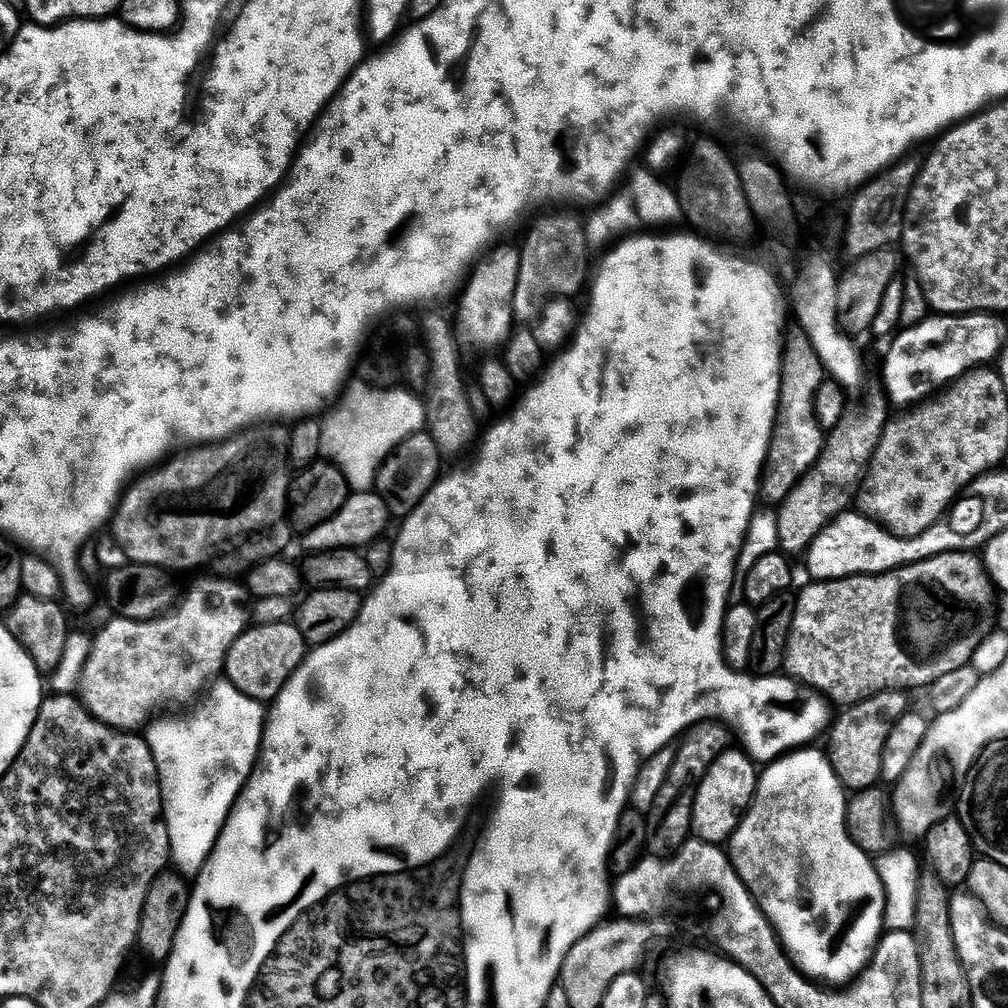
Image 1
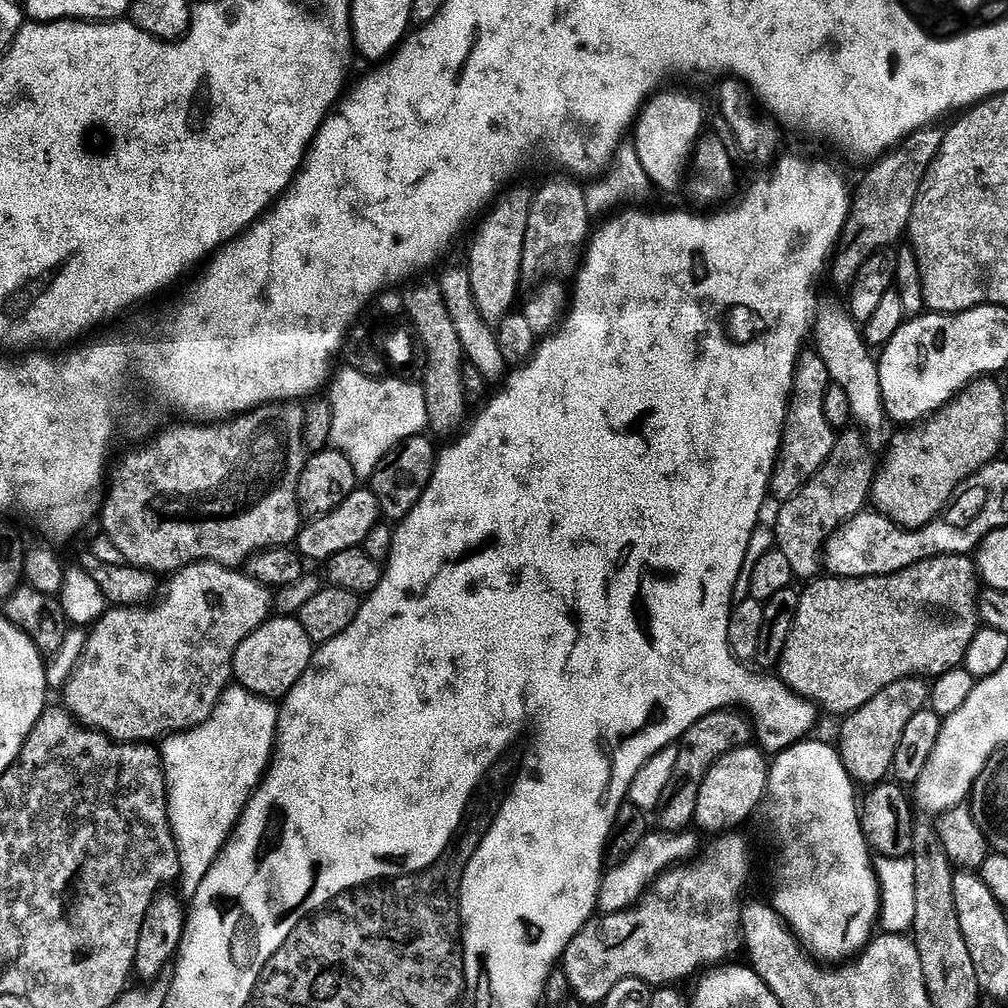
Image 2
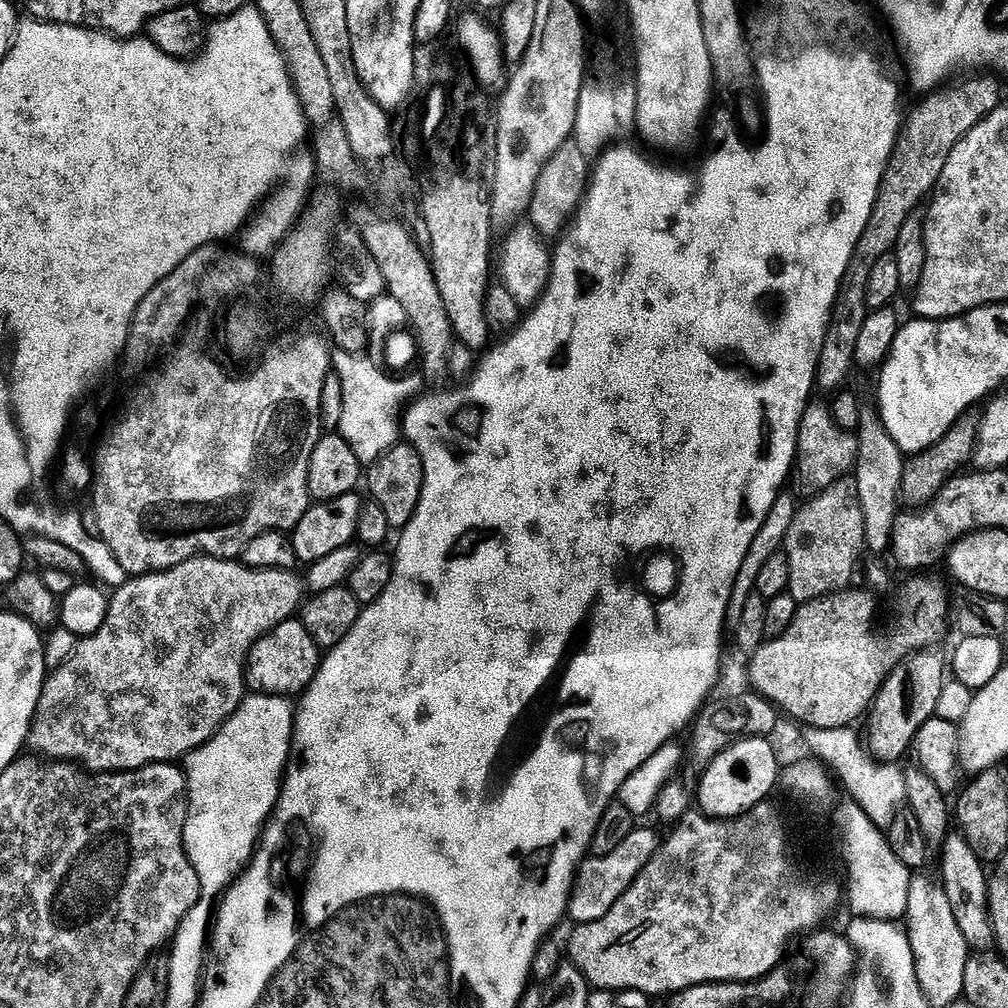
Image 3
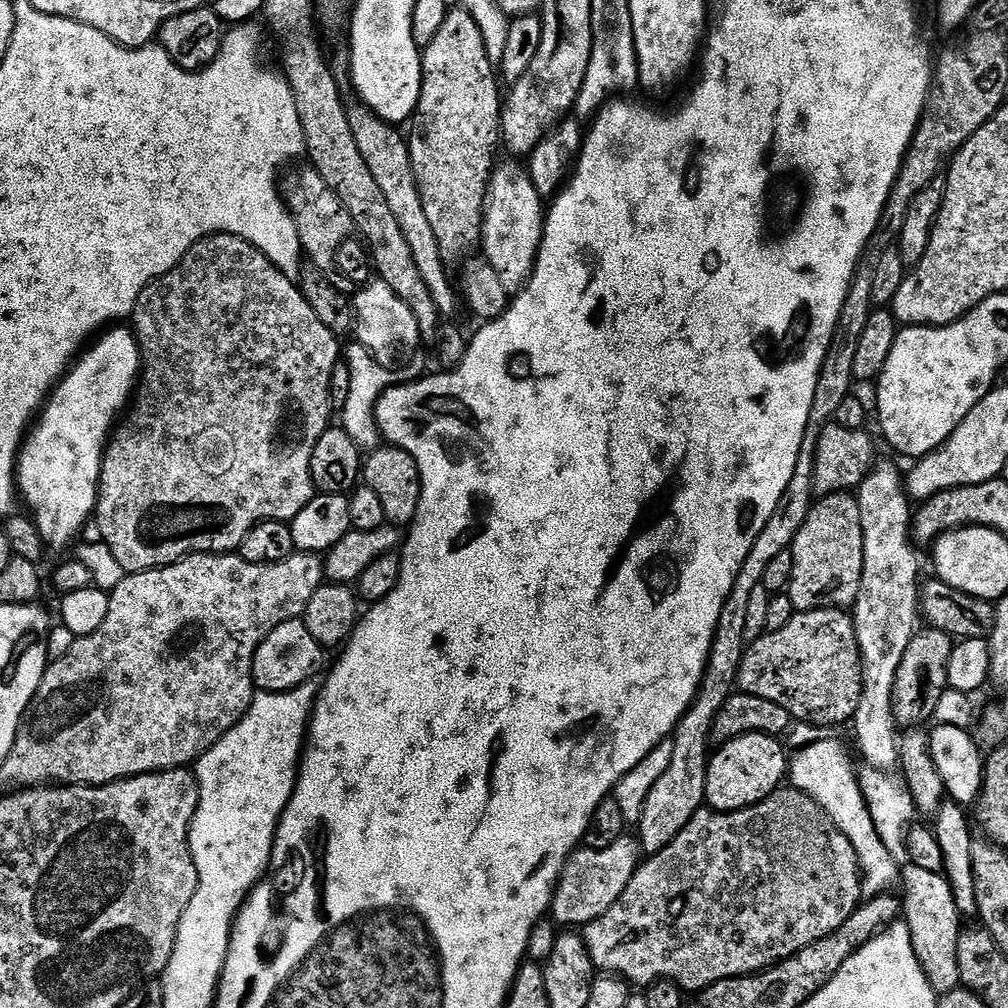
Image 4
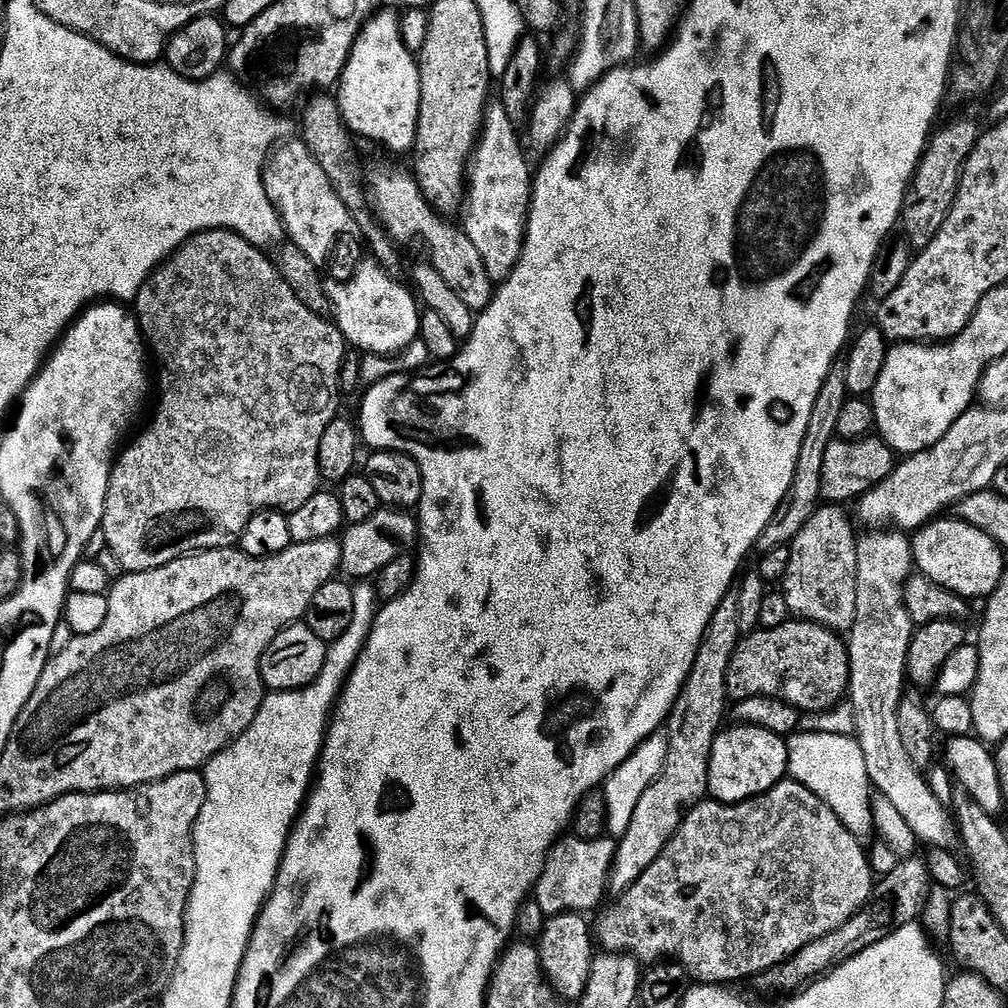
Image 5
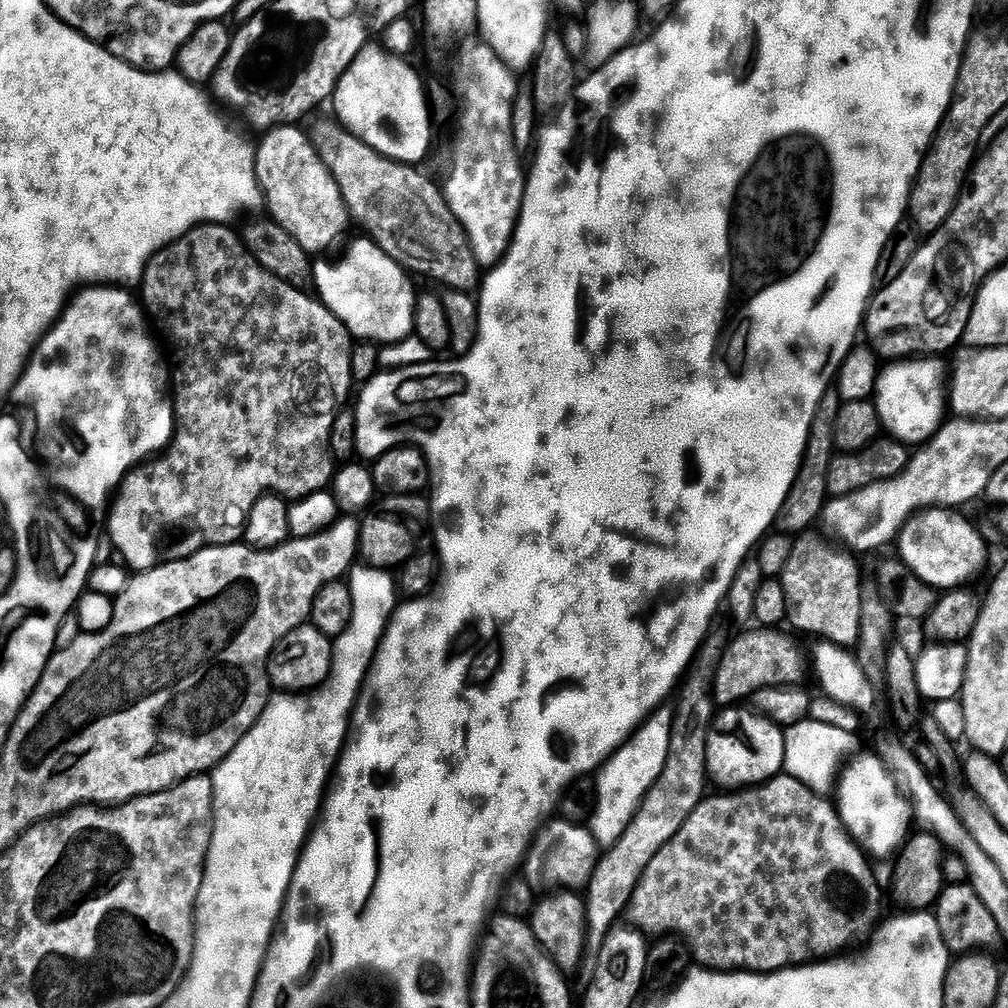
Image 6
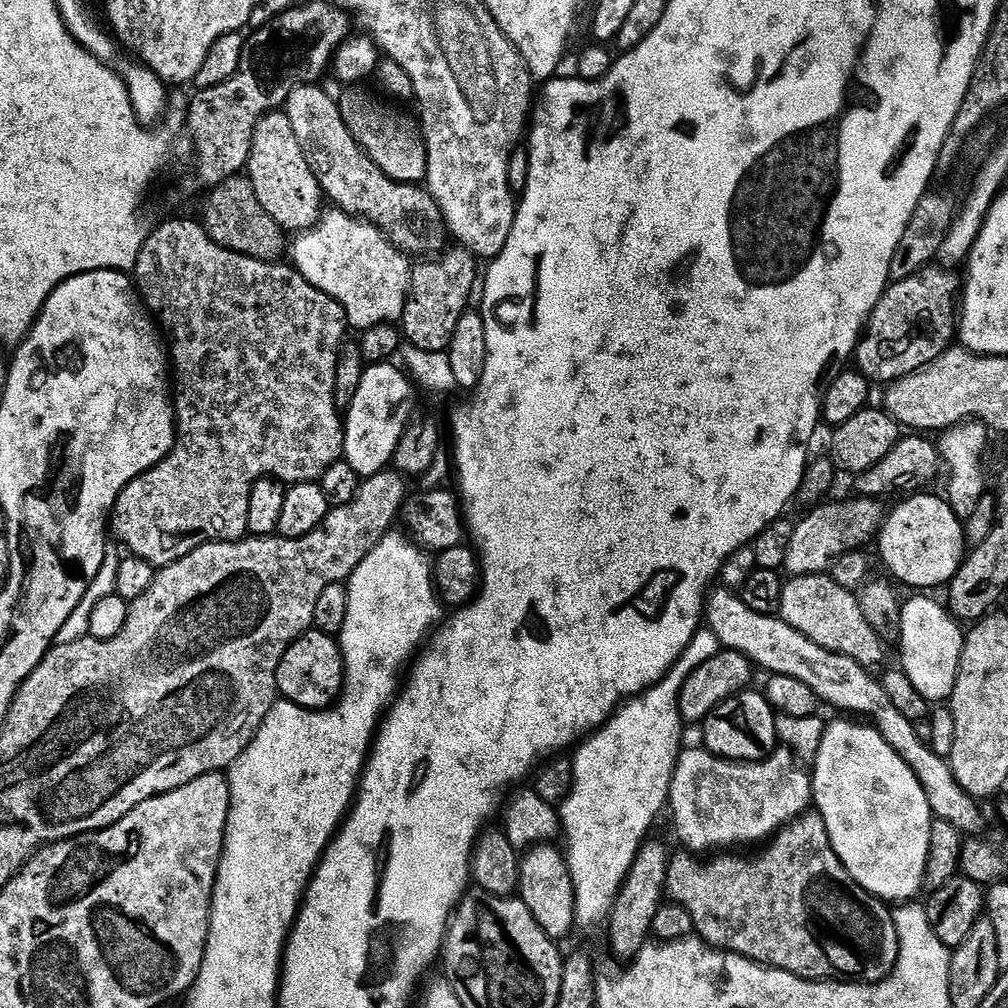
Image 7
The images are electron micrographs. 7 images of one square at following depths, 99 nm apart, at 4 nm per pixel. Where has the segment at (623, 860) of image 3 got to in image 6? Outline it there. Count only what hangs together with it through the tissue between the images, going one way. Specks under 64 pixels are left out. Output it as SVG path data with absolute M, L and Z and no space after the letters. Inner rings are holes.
M552 818L531 839L531 847L522 861L522 876L533 890L580 890L594 874L598 859L598 845L591 831L583 823Z

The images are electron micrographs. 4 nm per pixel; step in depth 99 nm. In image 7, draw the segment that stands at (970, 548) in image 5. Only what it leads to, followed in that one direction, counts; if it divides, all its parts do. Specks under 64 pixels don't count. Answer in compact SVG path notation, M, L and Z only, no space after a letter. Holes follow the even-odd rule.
M912 494L889 511L878 533L880 556L892 571L893 581L901 580L912 590L932 590L947 585L954 578L966 555L964 524L943 495Z

